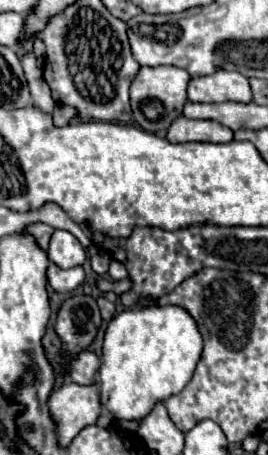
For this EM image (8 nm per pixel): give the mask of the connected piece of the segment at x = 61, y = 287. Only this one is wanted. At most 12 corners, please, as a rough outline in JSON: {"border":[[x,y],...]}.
{"border":[[50,263],[48,283],[58,293],[70,293],[84,283],[84,269],[60,269]]}

